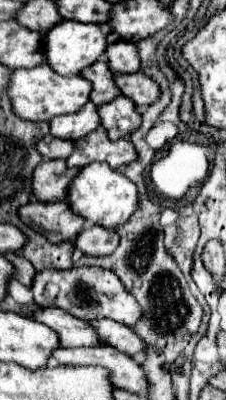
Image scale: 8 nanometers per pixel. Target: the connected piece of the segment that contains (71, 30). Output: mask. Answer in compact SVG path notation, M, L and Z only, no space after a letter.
M63 20L55 24L43 40L47 64L61 76L73 76L79 74L89 64L95 64L107 48L107 32L99 24L81 24L77 20Z

